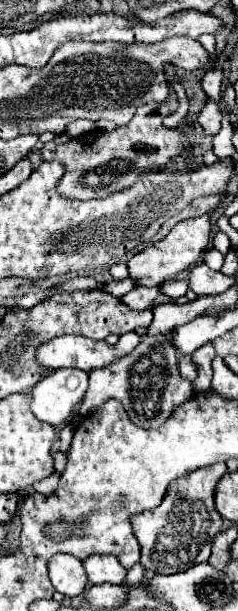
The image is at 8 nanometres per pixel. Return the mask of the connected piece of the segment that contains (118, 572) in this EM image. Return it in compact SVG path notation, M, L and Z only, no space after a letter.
M92 555L92 557L86 557L82 561L82 565L84 565L86 575L88 575L88 581L92 585L96 585L96 583L122 585L124 583L126 571L116 561L116 557L112 557L112 555Z

